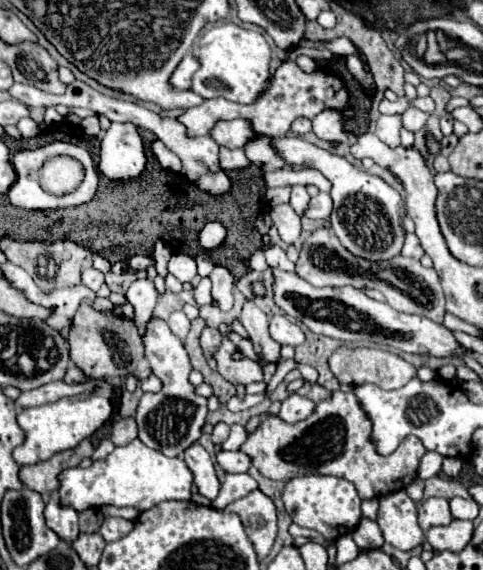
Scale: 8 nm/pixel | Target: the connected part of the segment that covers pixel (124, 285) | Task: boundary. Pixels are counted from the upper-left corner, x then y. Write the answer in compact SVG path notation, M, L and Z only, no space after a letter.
M109 272L109 274L105 276L105 282L107 282L107 286L111 288L111 292L125 294L127 288L129 288L129 284L141 278L139 274L145 274L145 272L131 272L131 274L111 274L111 272Z

